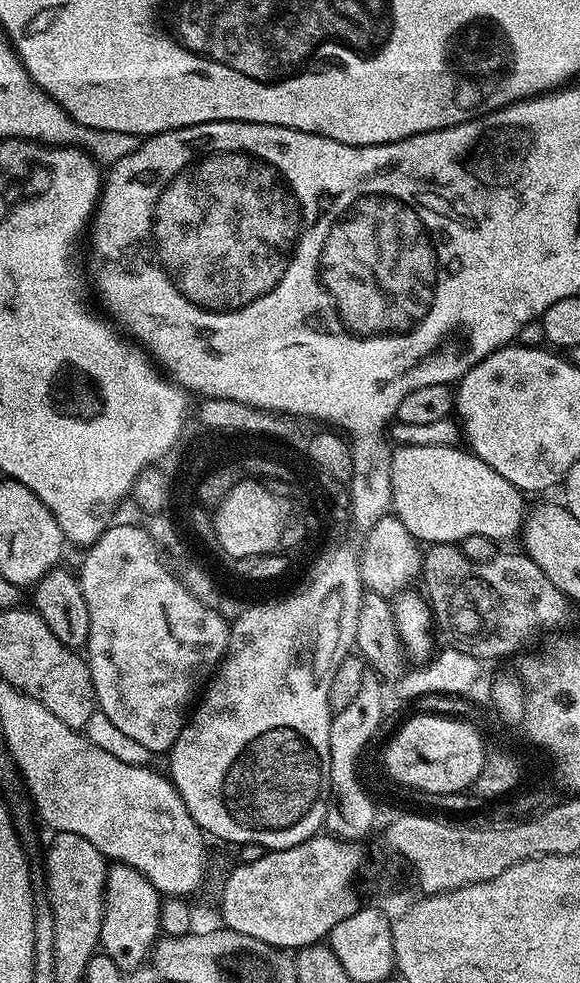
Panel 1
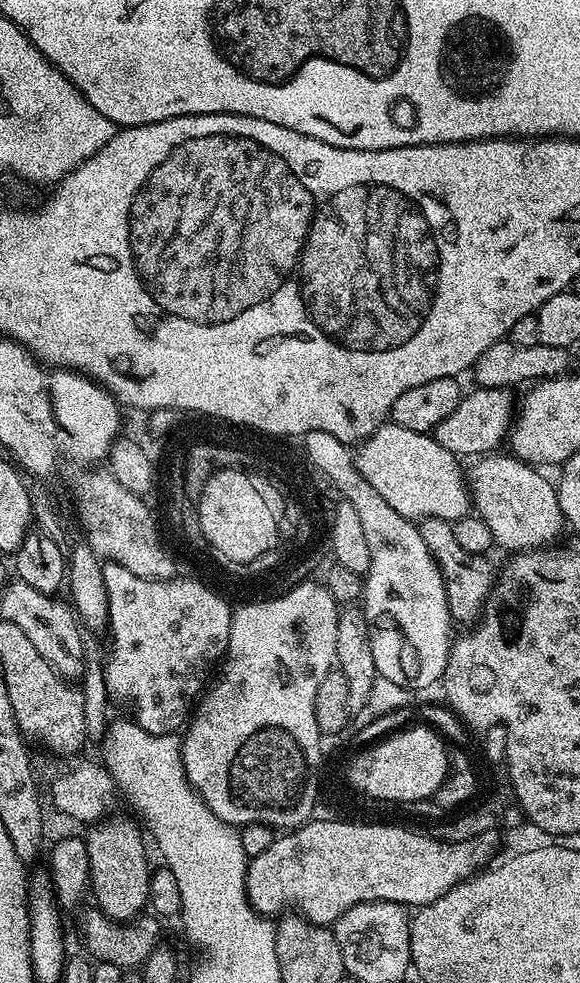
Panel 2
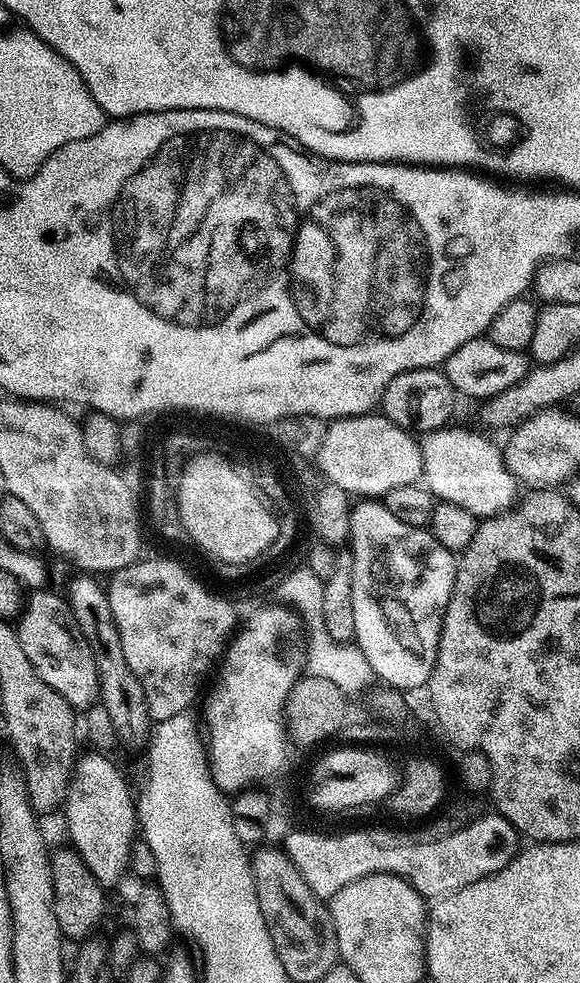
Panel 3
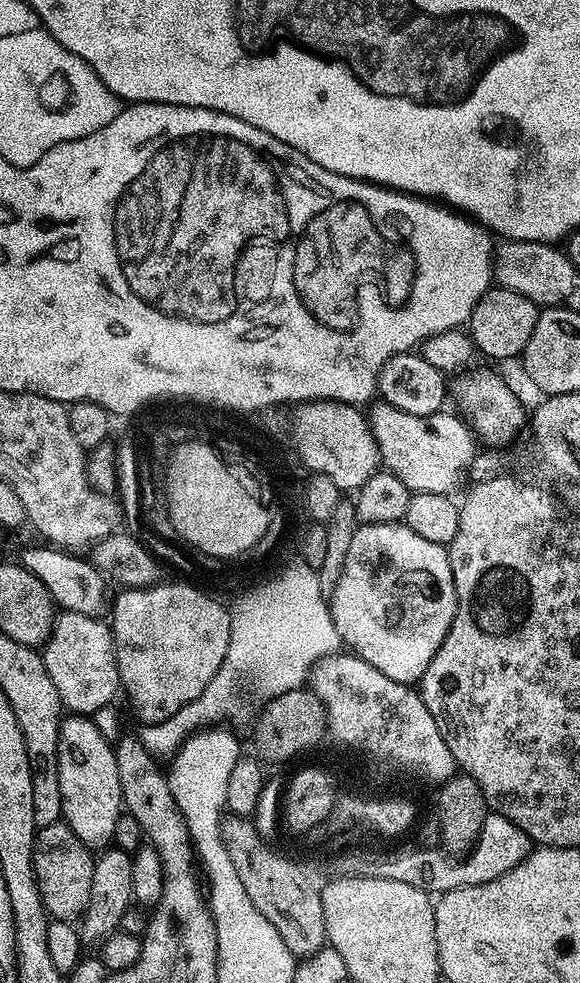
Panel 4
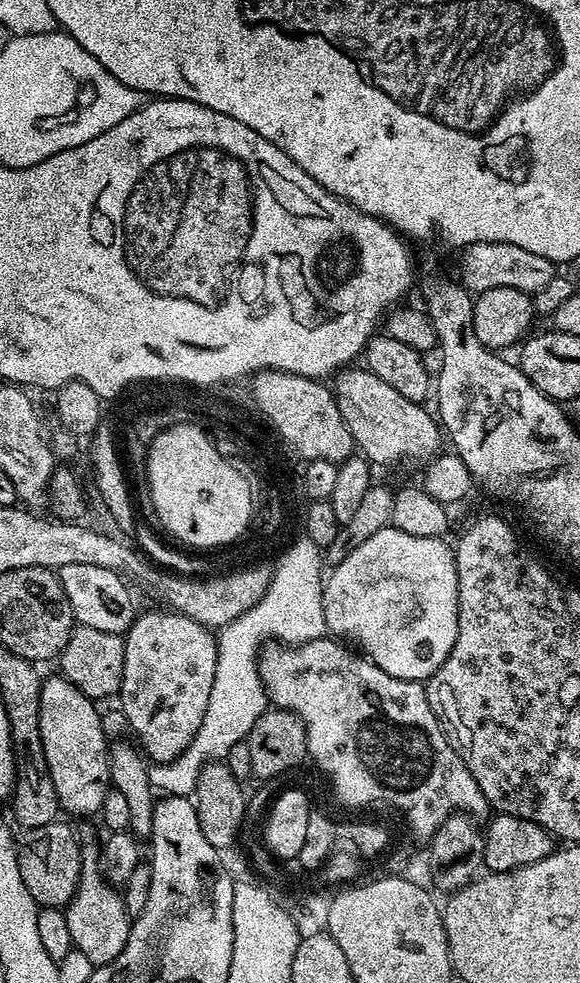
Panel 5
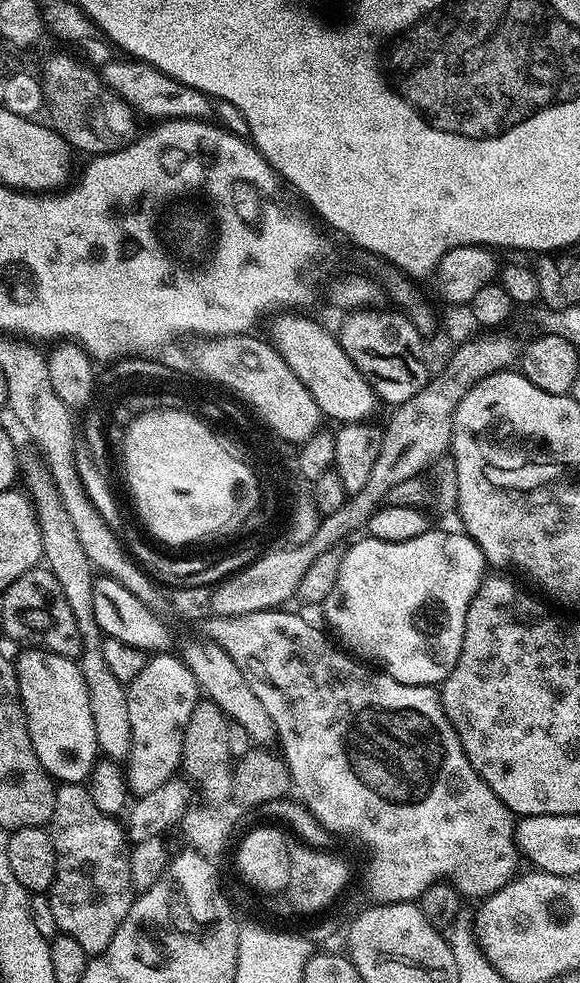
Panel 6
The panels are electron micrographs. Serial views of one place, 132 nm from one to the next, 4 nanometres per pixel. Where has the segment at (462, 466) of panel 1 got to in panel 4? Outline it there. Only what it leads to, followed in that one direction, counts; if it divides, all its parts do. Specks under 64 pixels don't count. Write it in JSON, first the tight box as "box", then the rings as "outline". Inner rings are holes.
{"box":[294,398,378,490],"outline":[[[325,398],[323,400],[310,400],[308,406],[302,406],[300,412],[294,413],[294,434],[296,440],[300,439],[300,452],[305,469],[321,476],[328,476],[342,490],[359,490],[372,473],[378,468],[378,453],[376,443],[372,437],[369,421],[359,407],[354,404],[344,404],[341,400]]]}

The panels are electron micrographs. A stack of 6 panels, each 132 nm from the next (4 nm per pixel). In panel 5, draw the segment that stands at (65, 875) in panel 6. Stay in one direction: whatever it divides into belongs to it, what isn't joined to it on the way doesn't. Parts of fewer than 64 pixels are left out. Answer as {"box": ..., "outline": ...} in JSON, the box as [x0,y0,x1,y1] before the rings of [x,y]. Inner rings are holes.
{"box":[64,842,130,966],"outline":[[[87,842],[81,843],[80,881],[76,887],[74,898],[68,904],[68,907],[64,909],[64,913],[66,914],[66,922],[70,925],[70,938],[72,939],[73,949],[86,954],[86,958],[90,958],[93,966],[114,962],[114,958],[118,958],[118,954],[122,954],[122,948],[126,946],[126,940],[128,938],[130,917],[124,905],[121,889],[109,884],[107,878],[104,876],[102,852],[97,845],[95,848],[94,845],[87,844]]]}

